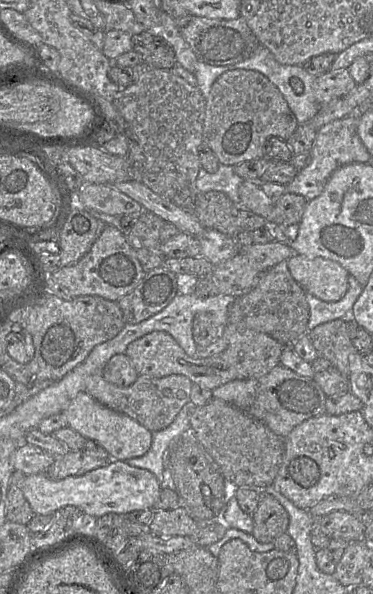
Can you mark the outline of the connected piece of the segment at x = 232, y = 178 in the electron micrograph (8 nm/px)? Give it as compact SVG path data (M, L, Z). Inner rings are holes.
M221 164L215 173L208 173L200 167L195 181L195 187L199 192L211 190L225 193L235 204L239 205L238 189L244 179L237 175L233 166Z

